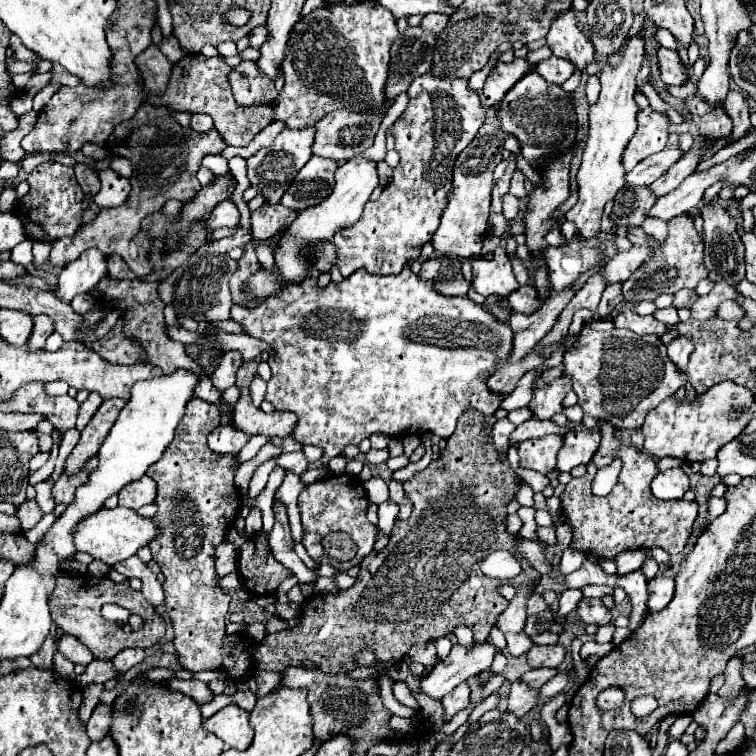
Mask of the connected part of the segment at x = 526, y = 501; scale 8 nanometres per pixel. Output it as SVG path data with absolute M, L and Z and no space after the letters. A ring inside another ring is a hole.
M523 483L523 485L519 487L517 501L519 501L521 505L525 505L525 507L533 507L533 489L531 489L527 483Z

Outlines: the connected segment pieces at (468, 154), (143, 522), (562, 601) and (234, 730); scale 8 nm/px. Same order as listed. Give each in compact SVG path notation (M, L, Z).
M487 121L479 129L477 137L469 143L469 147L465 147L459 153L457 165L453 167L453 193L449 195L449 205L431 241L437 255L469 259L481 253L483 237L487 231L487 219L489 219L493 171L501 161L501 153L503 153L503 129L499 127L497 121Z
M115 507L115 509L101 509L93 517L87 517L77 527L75 545L77 545L77 551L89 553L103 563L113 565L117 561L123 561L123 559L135 555L141 547L147 547L153 539L159 537L159 533L161 533L161 529L153 519L141 517L141 515L137 515L137 511L127 509L127 507Z
M567 589L567 591L563 591L563 593L559 595L558 614L561 615L561 617L565 617L569 615L571 611L575 611L577 605L579 605L579 601L581 601L581 597L583 597L581 589Z
M227 705L213 717L205 719L203 727L223 739L227 747L245 751L253 741L253 727L249 725L249 713L237 705Z

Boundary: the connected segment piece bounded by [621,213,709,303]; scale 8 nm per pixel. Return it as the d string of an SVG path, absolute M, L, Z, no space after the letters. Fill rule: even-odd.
M679 215L669 221L669 237L665 245L657 247L653 261L647 261L641 269L637 269L625 283L623 283L623 299L627 303L641 303L641 301L655 301L661 293L677 293L679 289L695 289L701 279L707 279L707 269L703 265L703 243L699 233L693 227L691 215Z

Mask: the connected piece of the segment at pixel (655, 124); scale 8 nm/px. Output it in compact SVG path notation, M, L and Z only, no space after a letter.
M651 107L639 109L637 113L637 133L629 141L625 153L623 153L623 165L627 171L631 171L641 159L659 153L667 145L667 127L669 119L665 113L653 111Z

